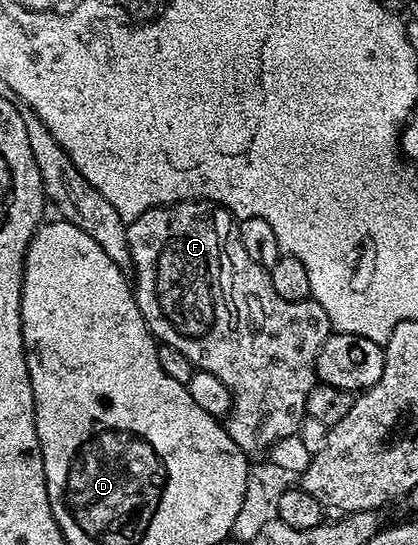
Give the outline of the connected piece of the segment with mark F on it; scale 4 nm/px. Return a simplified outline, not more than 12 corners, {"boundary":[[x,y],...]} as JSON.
{"boundary":[[213,201],[126,226],[140,315],[230,389],[248,455],[299,432],[332,326]]}

